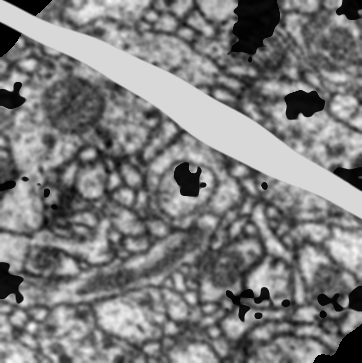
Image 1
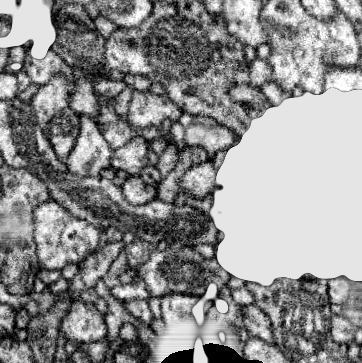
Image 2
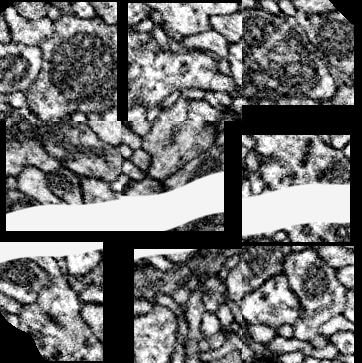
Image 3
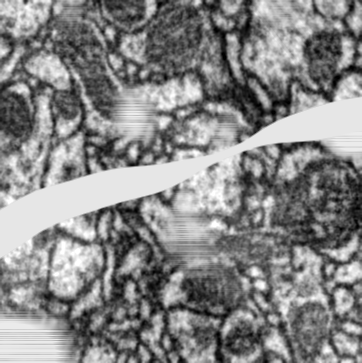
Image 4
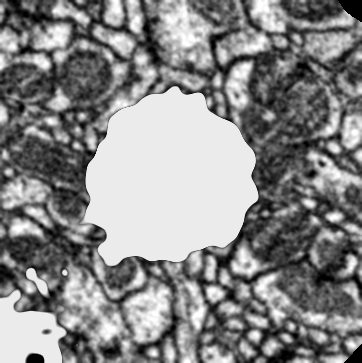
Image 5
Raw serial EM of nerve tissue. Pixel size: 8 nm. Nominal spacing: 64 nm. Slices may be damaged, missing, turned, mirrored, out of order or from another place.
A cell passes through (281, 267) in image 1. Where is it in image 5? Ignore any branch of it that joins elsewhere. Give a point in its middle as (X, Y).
(298, 291)

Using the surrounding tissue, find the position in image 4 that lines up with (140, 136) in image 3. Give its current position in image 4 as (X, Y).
(178, 141)

